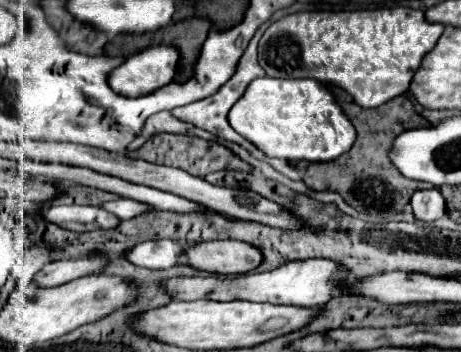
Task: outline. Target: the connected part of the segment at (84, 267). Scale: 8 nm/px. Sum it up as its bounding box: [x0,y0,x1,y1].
[35,258,105,288]

